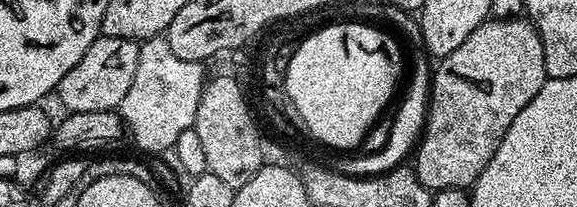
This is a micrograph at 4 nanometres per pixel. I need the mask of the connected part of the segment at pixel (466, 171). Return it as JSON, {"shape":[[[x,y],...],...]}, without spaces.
{"shape":[[[527,17],[492,18],[483,22],[454,52],[435,63],[428,99],[428,113],[423,131],[414,150],[414,169],[418,180],[430,191],[471,187],[482,176],[482,168],[490,164],[490,156],[498,152],[506,128],[514,124],[514,116],[542,92],[542,84],[549,79],[546,60],[542,56],[542,40]]]}

